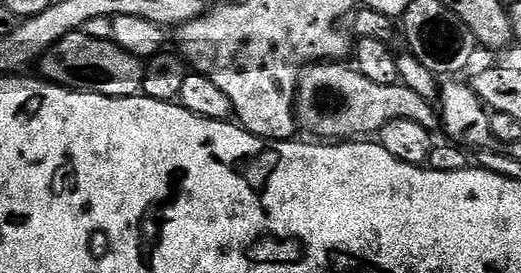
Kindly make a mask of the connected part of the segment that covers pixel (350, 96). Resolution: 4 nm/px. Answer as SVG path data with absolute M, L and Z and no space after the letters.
M321 62L319 64L309 64L300 73L300 84L296 87L296 119L299 127L308 132L313 132L313 137L324 142L352 142L357 138L368 138L371 134L379 133L386 122L392 122L398 118L410 118L412 122L418 122L418 126L426 126L429 130L436 130L441 127L442 121L437 109L428 104L426 99L416 94L414 90L398 84L379 84L370 82L354 66L347 68L344 62Z

